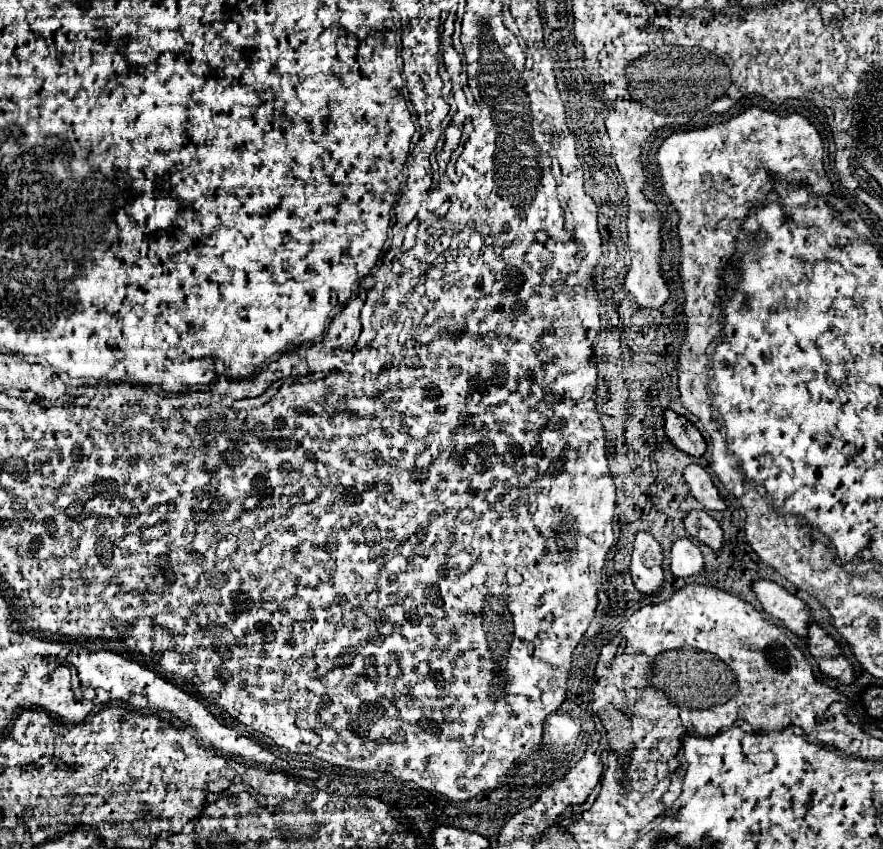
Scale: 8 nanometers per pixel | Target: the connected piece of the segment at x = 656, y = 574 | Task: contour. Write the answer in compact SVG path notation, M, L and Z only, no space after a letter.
M638 533L634 541L634 553L630 563L630 573L636 589L644 595L658 595L664 585L664 569L662 569L664 553L660 543L648 535Z

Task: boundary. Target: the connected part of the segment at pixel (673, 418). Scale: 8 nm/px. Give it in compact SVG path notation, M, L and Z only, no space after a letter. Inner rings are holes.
M664 411L664 419L666 419L666 425L664 425L666 435L680 451L684 451L696 459L704 455L706 441L700 435L700 431L686 417L682 417L674 411Z

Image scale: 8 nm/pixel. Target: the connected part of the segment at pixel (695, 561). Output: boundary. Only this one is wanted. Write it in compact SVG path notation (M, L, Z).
M678 539L670 551L670 571L676 577L704 575L704 559L692 539Z

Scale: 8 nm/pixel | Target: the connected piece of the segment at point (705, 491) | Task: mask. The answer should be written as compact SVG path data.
M688 465L684 469L684 479L690 487L690 493L706 507L714 511L724 511L726 503L720 497L716 485L712 483L712 477L700 467L700 465Z

